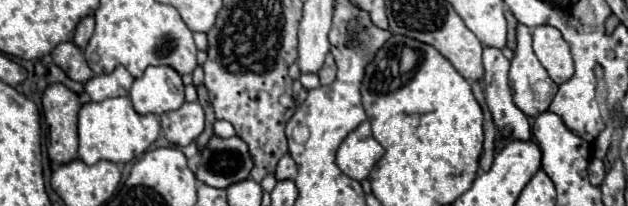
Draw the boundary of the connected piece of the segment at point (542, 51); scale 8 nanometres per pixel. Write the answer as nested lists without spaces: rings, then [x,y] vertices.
[[[549,24],[531,30],[533,50],[539,62],[549,72],[551,80],[557,85],[566,82],[574,74],[574,62],[569,52],[569,44],[563,40],[561,32]]]

